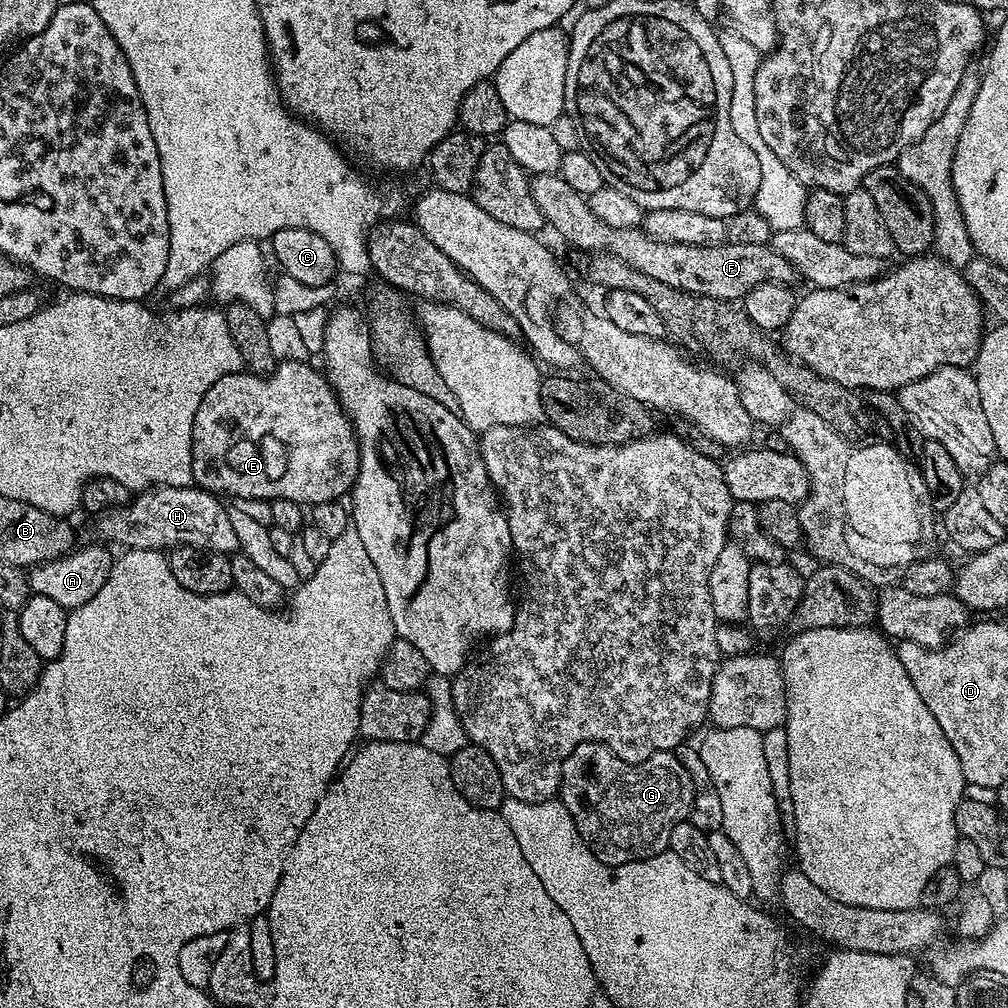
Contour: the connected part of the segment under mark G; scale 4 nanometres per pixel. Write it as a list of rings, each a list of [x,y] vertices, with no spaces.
[[[586,742],[576,747],[564,760],[558,800],[564,803],[563,811],[574,818],[576,829],[588,849],[603,864],[615,866],[665,853],[669,849],[670,830],[691,817],[692,796],[695,793],[696,787],[690,774],[686,774],[686,766],[682,766],[672,752],[659,752],[641,764],[631,764],[614,755],[605,744]]]

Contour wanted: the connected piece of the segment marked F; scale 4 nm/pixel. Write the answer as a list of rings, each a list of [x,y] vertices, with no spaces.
[[[547,172],[541,176],[532,176],[530,183],[534,202],[538,202],[538,210],[542,210],[545,225],[553,228],[562,239],[576,248],[581,248],[584,254],[593,252],[608,252],[612,256],[622,258],[634,270],[642,274],[650,274],[650,278],[658,278],[658,282],[666,282],[666,286],[674,286],[674,290],[686,290],[695,296],[718,298],[719,300],[743,301],[745,294],[754,290],[754,286],[762,286],[762,282],[791,285],[792,279],[797,279],[798,273],[782,254],[772,249],[771,243],[767,244],[734,244],[725,242],[714,246],[686,246],[678,242],[662,242],[653,238],[639,228],[615,228],[602,222],[598,214],[594,214],[591,203],[578,190],[573,190],[568,183],[557,173]]]

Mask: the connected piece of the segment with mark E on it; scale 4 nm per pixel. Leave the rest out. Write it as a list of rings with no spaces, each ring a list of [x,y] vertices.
[[[282,360],[277,363],[271,372],[256,376],[247,370],[241,370],[230,374],[226,378],[219,378],[214,386],[210,386],[205,397],[198,406],[198,414],[194,414],[194,434],[193,434],[193,478],[195,487],[204,488],[213,494],[221,497],[236,496],[237,501],[242,500],[291,500],[301,506],[311,506],[318,502],[330,502],[347,497],[352,490],[352,484],[356,480],[358,466],[360,465],[360,455],[358,454],[358,442],[356,441],[356,431],[352,428],[352,423],[344,413],[344,407],[340,404],[332,385],[329,384],[327,375],[319,367],[311,368],[310,363],[303,360]]]

